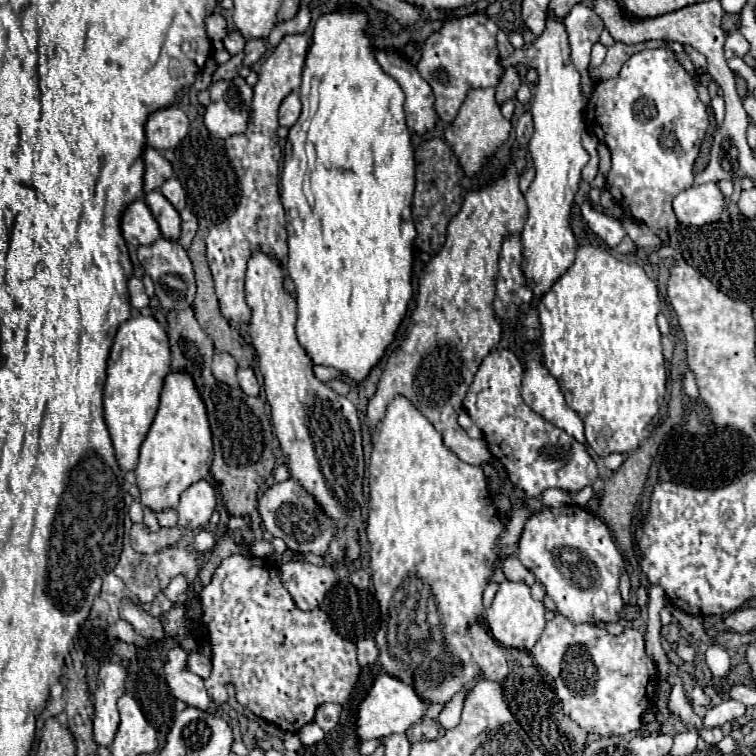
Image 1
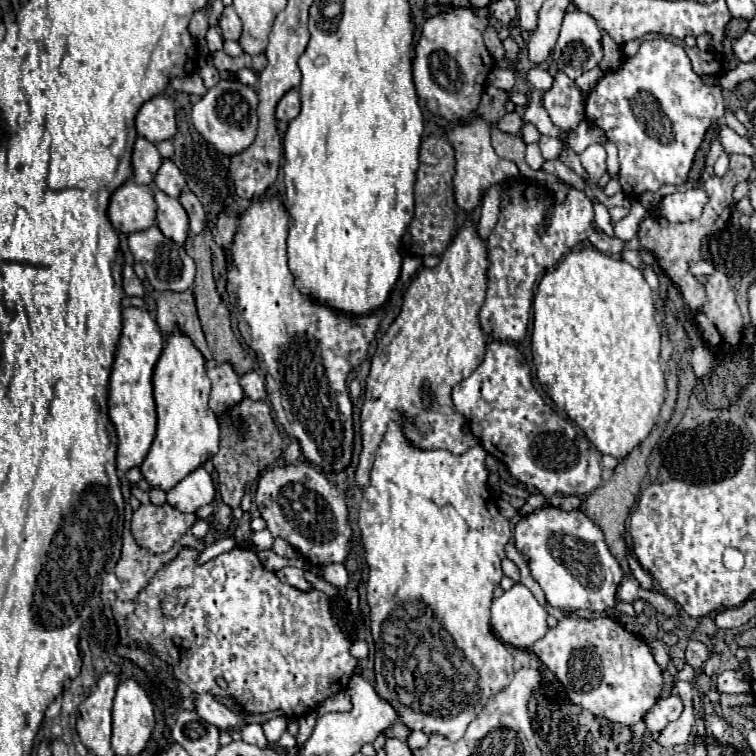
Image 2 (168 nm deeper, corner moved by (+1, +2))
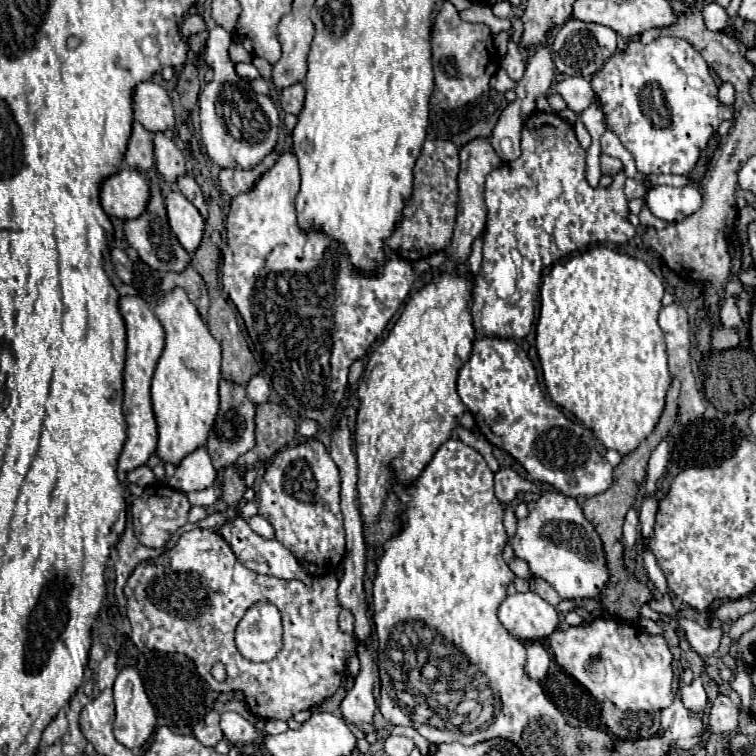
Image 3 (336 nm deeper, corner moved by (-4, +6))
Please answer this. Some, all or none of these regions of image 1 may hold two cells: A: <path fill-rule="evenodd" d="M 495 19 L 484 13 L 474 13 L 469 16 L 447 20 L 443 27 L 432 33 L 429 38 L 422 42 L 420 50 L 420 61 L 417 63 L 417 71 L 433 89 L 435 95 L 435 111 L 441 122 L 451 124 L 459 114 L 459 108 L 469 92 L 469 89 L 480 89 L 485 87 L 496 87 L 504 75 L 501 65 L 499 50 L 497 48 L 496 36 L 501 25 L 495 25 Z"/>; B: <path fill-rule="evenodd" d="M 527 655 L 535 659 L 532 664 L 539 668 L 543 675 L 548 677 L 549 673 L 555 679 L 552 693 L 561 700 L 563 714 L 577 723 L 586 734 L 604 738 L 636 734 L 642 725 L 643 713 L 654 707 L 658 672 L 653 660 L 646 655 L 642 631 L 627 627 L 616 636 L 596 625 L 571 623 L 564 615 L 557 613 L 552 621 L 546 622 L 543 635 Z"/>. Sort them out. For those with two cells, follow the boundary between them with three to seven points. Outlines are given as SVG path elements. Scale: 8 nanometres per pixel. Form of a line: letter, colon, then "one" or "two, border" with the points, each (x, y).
A: one
B: one

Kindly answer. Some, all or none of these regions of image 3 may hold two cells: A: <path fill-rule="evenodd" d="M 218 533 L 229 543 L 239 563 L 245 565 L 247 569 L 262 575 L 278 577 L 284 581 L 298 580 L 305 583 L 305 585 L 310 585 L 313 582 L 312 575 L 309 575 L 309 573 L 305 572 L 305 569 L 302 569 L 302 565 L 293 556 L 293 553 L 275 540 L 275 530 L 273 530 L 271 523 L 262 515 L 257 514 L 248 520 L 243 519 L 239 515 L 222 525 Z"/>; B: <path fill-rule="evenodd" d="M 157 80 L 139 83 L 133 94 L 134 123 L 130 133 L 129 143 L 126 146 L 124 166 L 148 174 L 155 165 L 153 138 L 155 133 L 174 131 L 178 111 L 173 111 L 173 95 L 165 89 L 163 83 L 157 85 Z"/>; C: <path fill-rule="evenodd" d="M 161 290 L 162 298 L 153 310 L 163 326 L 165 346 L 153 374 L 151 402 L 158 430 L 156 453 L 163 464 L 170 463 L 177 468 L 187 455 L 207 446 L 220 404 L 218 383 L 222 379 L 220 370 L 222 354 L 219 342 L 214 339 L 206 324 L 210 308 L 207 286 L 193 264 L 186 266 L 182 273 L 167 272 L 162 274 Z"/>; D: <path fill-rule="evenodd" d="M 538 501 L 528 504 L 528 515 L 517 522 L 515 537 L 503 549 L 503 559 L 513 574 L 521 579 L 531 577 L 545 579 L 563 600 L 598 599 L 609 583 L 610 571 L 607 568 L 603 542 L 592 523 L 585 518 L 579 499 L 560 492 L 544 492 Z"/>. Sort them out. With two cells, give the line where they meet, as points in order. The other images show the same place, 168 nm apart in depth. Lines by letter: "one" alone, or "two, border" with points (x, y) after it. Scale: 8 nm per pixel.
A: two, border (248, 520), (247, 523), (253, 531), (268, 540), (274, 540)
B: two, border (134, 121), (140, 122), (153, 134)
C: two, border (162, 294), (175, 287), (182, 288), (191, 300), (198, 315), (205, 322)
D: two, border (509, 542), (512, 550), (526, 563), (532, 576)

